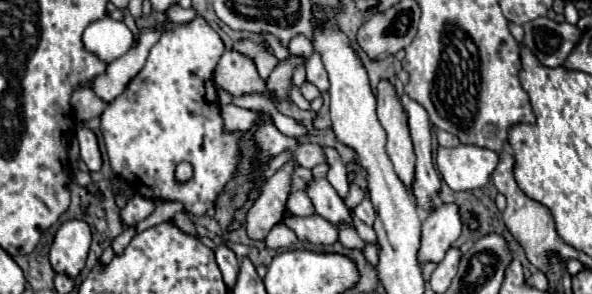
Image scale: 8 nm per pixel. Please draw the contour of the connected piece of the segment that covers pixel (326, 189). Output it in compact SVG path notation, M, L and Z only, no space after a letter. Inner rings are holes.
M317 178L309 182L307 194L315 206L315 214L319 214L321 218L325 218L327 222L331 222L333 226L351 226L353 228L353 218L351 212L347 210L345 202L339 198L337 190L325 180L325 178Z

